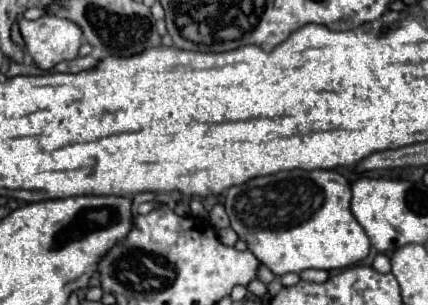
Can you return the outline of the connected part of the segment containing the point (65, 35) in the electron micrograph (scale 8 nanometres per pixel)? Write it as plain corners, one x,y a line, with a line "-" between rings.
60,16
20,20
26,52
40,70
52,70
58,62
74,60
82,46
82,32
76,24

